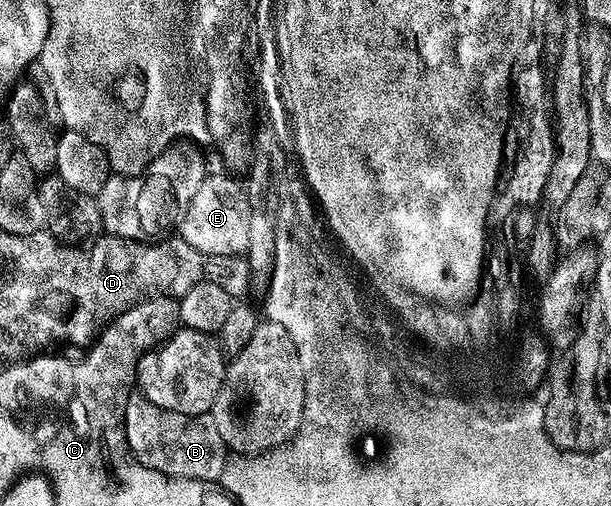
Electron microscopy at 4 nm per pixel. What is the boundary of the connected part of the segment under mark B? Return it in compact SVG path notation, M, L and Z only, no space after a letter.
M132 391L125 403L123 426L132 457L145 467L177 479L215 483L222 478L223 464L228 461L229 453L221 435L217 435L217 427L210 420L165 411L157 407L157 403L149 403L143 393Z

